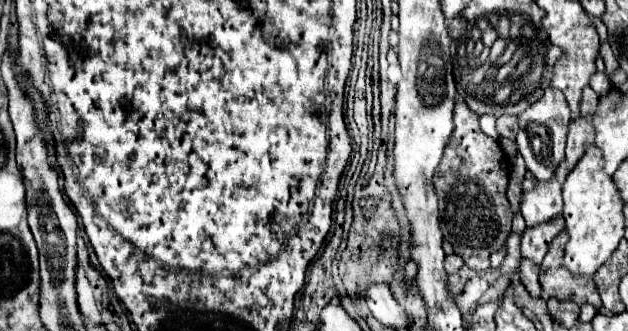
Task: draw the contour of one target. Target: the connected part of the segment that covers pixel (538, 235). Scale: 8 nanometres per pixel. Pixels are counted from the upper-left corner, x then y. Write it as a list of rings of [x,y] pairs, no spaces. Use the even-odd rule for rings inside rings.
[[[564,218],[550,220],[548,224],[540,224],[536,228],[526,228],[522,234],[522,258],[532,260],[534,264],[542,264],[550,242],[564,230]]]

